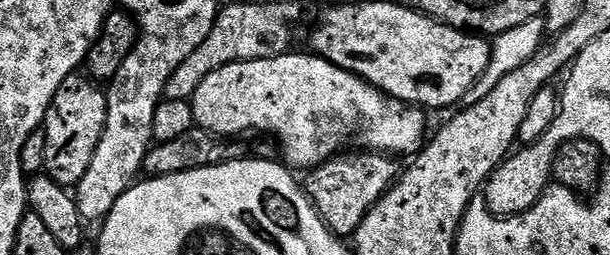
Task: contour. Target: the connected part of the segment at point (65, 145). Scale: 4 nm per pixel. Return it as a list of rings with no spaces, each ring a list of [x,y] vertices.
[[[71,75],[64,79],[48,107],[44,122],[47,139],[45,176],[61,185],[77,187],[92,163],[92,155],[96,155],[105,126],[105,92],[85,75]]]

